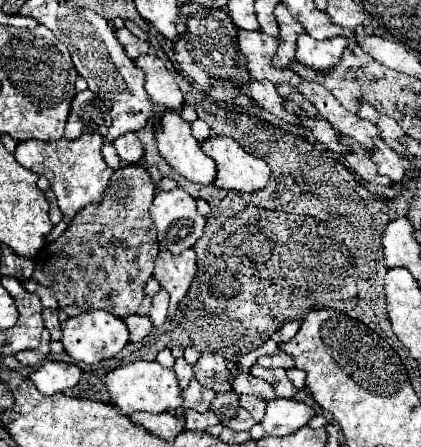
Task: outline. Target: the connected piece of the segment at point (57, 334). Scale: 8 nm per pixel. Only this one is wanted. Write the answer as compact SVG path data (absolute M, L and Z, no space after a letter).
M44 310L44 324L46 324L52 340L60 340L60 338L62 338L60 320L58 320L58 314L56 314L54 310Z

